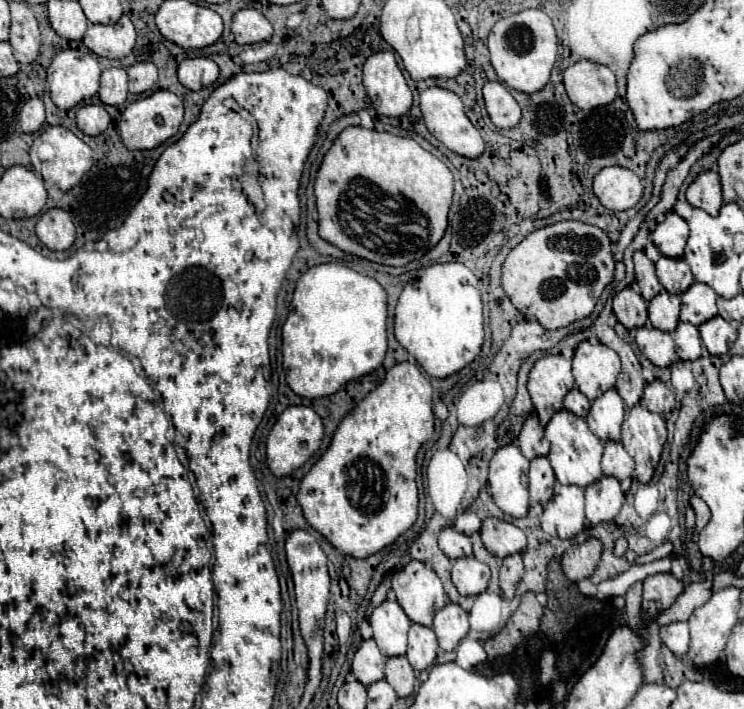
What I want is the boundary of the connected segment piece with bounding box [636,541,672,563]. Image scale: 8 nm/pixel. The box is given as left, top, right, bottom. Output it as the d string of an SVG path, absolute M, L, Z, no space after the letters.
M664 541L662 545L654 547L654 549L650 551L650 553L646 553L646 555L640 555L640 557L636 557L636 563L650 563L650 561L662 559L662 557L670 555L670 551L672 551L672 543L670 543L670 541Z

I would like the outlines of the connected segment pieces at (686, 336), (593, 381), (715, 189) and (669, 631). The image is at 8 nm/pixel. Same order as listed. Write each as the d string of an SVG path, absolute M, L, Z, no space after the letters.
M680 323L678 329L672 333L676 343L676 353L682 361L694 361L702 353L702 341L698 327L692 323Z
M582 341L574 351L572 369L576 387L588 397L588 401L594 401L614 387L620 373L620 357L602 343Z
M704 171L696 181L686 189L686 199L692 207L702 209L710 215L718 213L722 207L722 187L716 171Z
M668 623L660 627L660 639L664 641L664 645L678 657L686 657L688 653L688 643L690 643L690 631L688 631L688 623Z

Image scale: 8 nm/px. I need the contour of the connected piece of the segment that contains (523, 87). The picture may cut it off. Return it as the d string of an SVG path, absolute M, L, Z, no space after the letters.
M526 9L500 19L488 35L488 51L492 67L502 83L522 93L536 93L550 79L558 53L558 39L552 19L540 9Z

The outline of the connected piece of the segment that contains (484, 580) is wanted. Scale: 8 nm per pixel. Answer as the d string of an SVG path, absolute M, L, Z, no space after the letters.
M462 557L452 563L452 583L462 595L478 595L486 591L490 581L488 565L476 557Z

